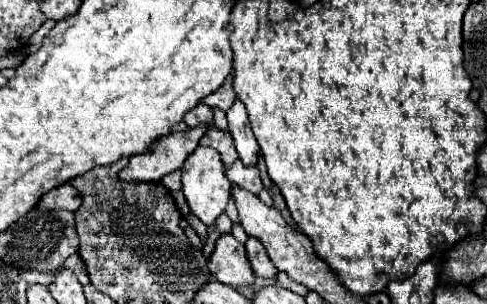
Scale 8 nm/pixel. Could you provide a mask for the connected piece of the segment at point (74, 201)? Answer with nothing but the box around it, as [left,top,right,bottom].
[39,185,81,211]

